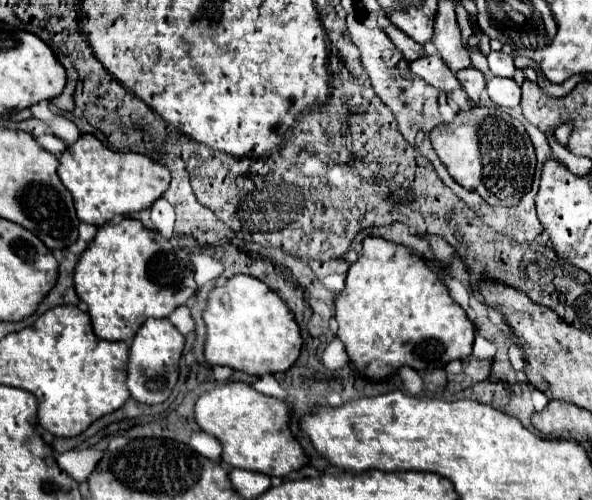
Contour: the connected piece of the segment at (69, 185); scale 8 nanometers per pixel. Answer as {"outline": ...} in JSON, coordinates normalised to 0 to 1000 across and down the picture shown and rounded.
{"outline":[[[139,270],[101,310],[98,350],[111,378],[122,386],[128,426],[139,446],[172,454],[193,430],[220,430],[250,418],[287,370],[287,342],[240,306],[203,306],[179,294],[159,270]]]}

